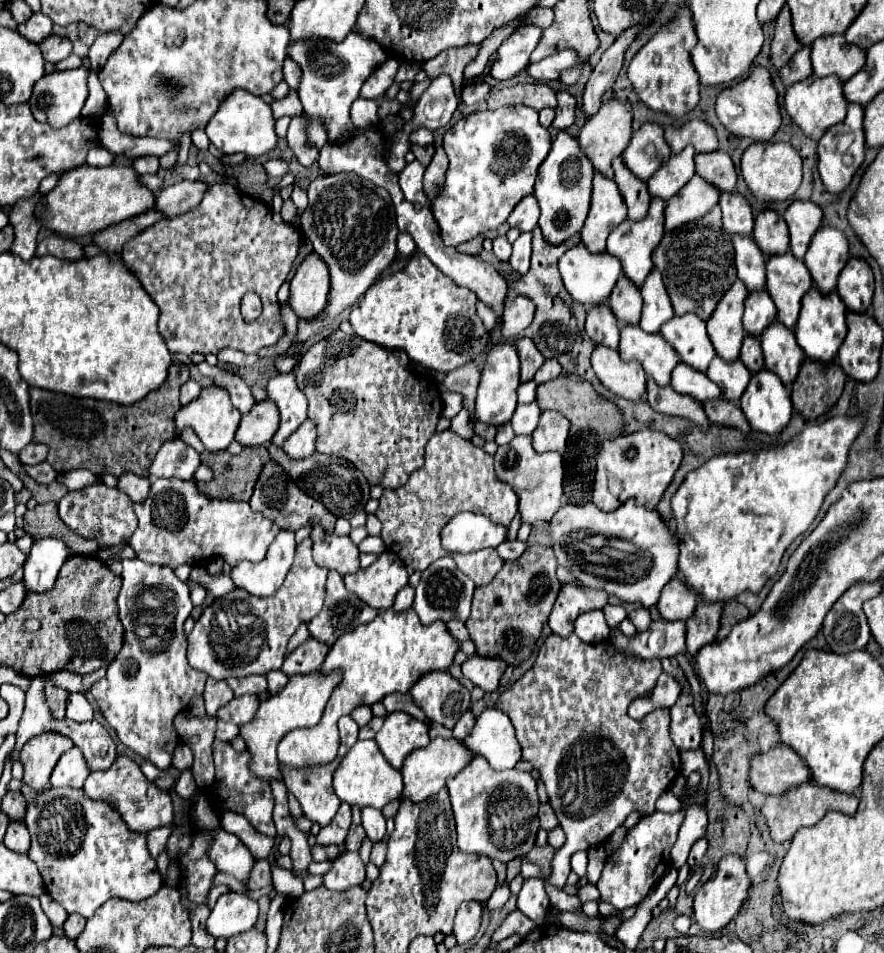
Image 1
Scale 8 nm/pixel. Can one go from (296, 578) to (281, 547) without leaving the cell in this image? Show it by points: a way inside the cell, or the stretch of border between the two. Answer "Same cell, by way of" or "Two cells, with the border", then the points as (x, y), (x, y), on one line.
Two cells, with the border (236, 588), (244, 589), (255, 597), (272, 597), (281, 588), (289, 569), (292, 567), (298, 543)

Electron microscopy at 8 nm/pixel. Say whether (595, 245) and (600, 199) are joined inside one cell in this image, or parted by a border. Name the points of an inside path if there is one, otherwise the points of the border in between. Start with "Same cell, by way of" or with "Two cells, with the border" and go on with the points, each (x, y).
Same cell, by way of (600, 222)

